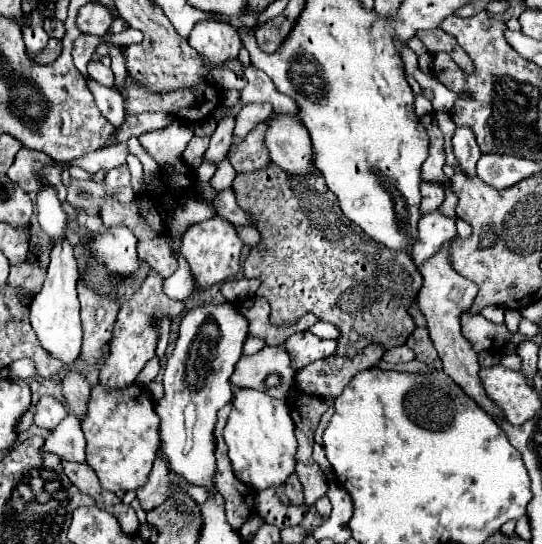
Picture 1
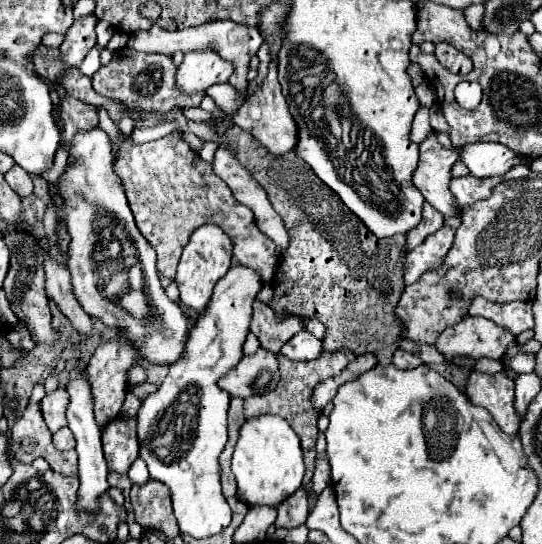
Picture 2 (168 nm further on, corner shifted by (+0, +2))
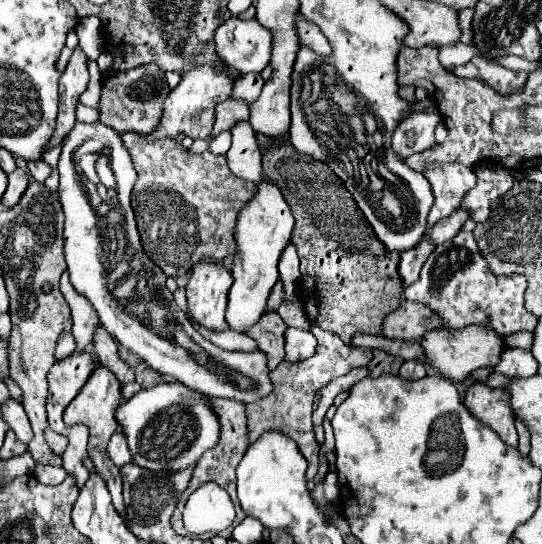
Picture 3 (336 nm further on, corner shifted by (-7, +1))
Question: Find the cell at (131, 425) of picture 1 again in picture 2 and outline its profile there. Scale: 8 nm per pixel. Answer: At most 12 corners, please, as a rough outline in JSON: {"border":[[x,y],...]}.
{"border":[[115,418],[103,430],[113,472],[139,456],[137,424]]}

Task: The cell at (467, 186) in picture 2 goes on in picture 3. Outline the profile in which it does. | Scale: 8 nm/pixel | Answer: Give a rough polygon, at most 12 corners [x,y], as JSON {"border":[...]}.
{"border":[[458,207],[428,229],[432,241],[450,241],[468,219],[470,211]]}

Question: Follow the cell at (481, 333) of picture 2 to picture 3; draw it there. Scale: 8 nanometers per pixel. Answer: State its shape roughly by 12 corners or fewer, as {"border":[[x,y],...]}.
{"border":[[434,329],[420,345],[438,373],[464,381],[498,365],[494,329]]}

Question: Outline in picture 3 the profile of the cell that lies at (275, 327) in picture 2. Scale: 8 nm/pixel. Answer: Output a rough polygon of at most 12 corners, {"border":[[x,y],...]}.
{"border":[[274,311],[248,331],[268,355],[268,369],[284,361],[286,323]]}

